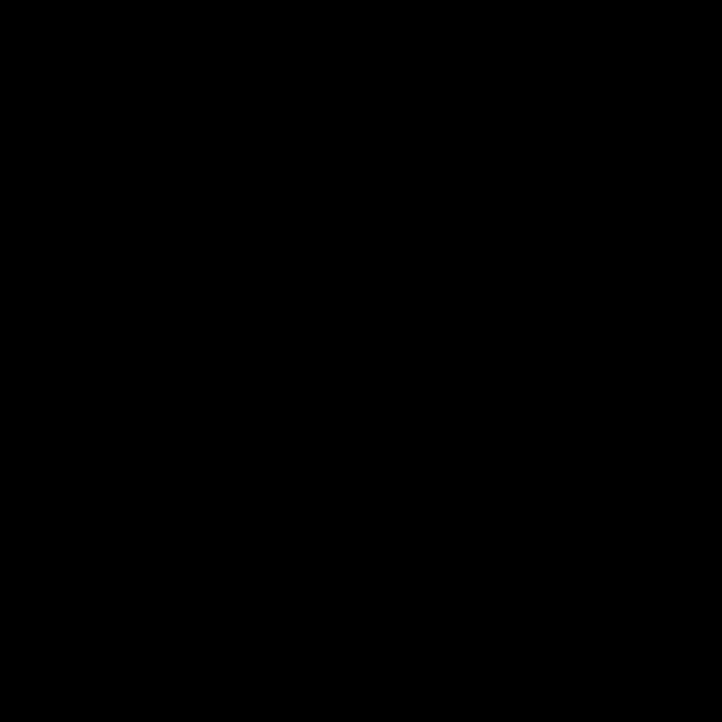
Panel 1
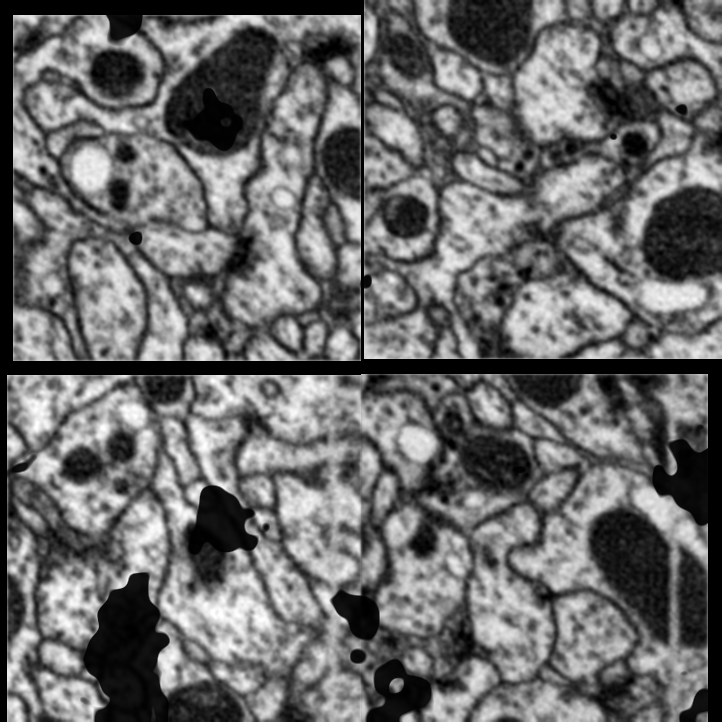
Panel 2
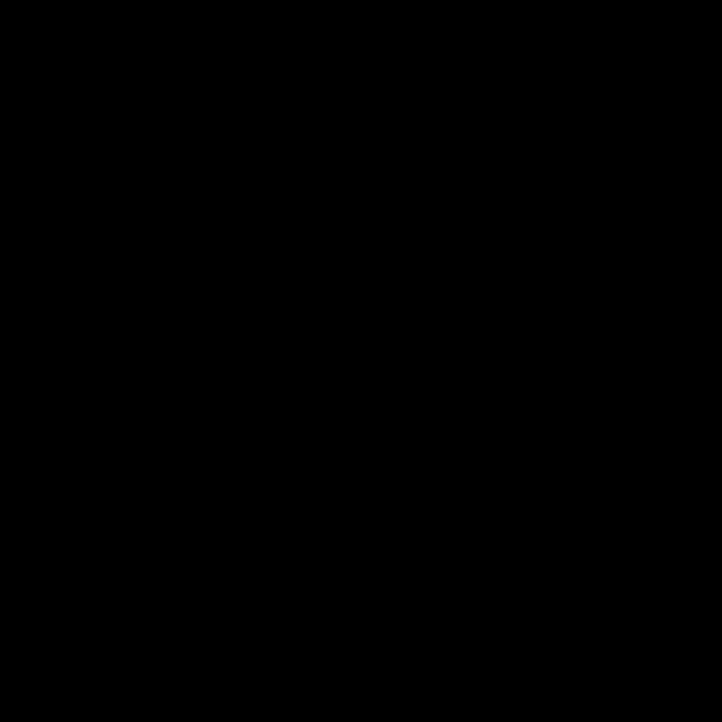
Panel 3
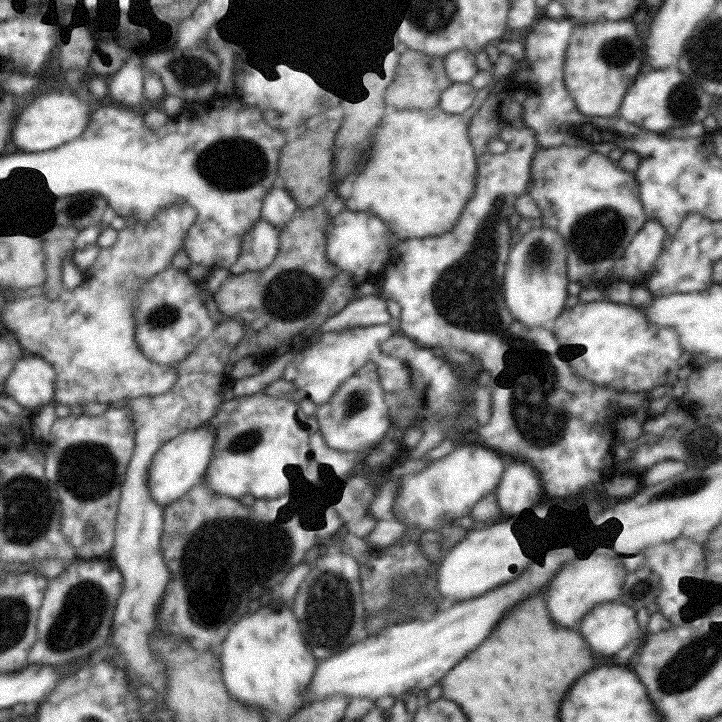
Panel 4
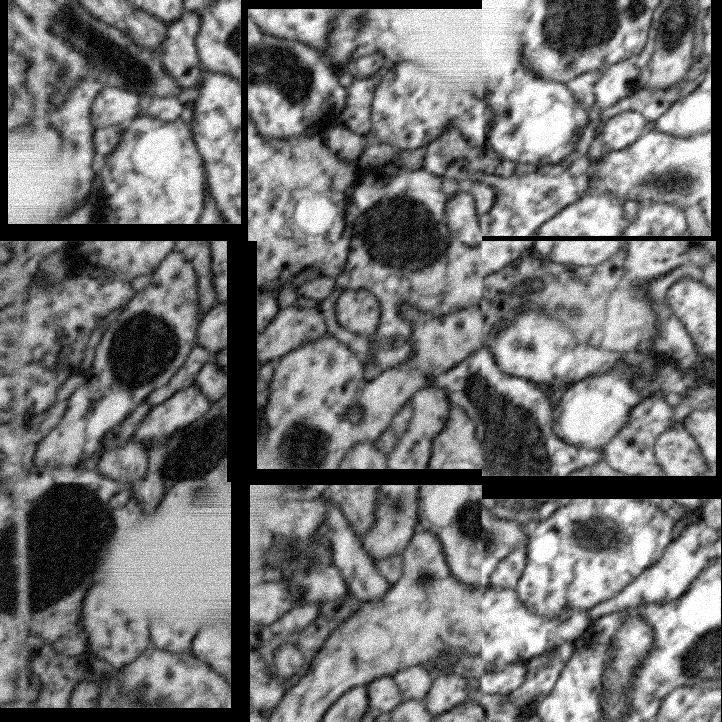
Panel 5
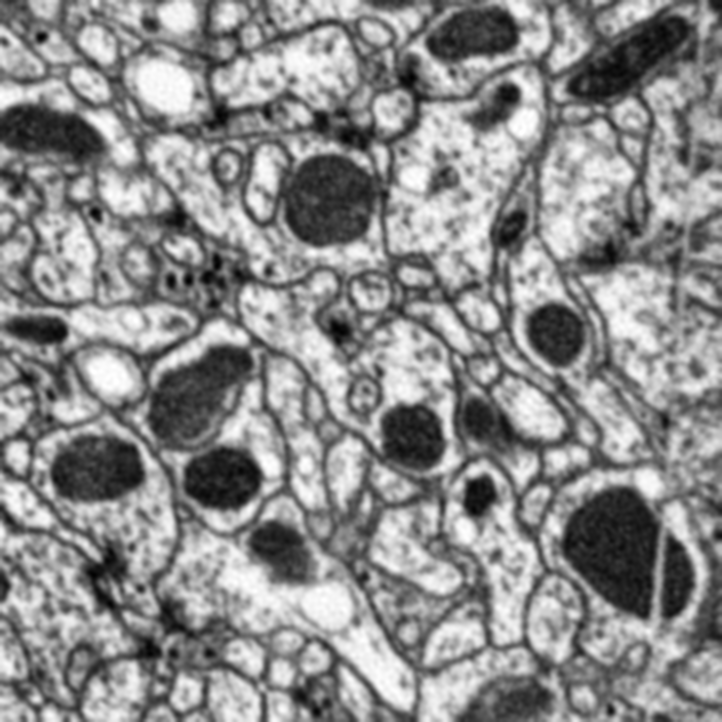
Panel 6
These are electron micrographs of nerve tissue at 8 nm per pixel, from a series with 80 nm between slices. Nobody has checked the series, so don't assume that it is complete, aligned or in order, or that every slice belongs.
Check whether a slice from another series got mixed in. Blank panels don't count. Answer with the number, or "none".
4

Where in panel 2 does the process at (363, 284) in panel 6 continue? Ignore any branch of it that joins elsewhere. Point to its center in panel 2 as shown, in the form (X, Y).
(219, 75)

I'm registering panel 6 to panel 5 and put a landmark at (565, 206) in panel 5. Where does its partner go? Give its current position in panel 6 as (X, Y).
(145, 162)

